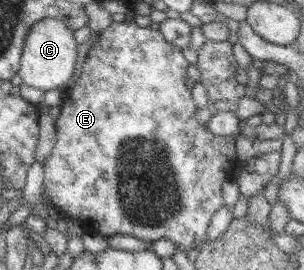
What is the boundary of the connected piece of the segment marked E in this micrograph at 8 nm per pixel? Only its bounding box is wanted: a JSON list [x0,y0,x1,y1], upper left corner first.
[42,19,239,249]

